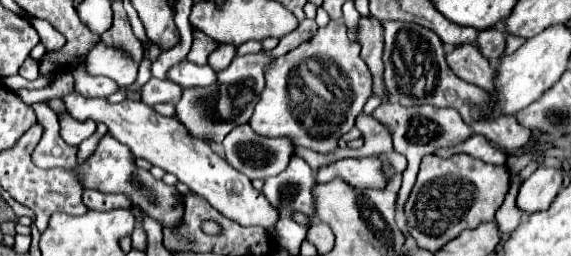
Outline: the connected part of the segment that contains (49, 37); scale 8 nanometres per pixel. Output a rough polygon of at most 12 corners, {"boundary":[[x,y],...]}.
{"boundary":[[49,22],[32,24],[47,51],[58,50],[65,39]]}

